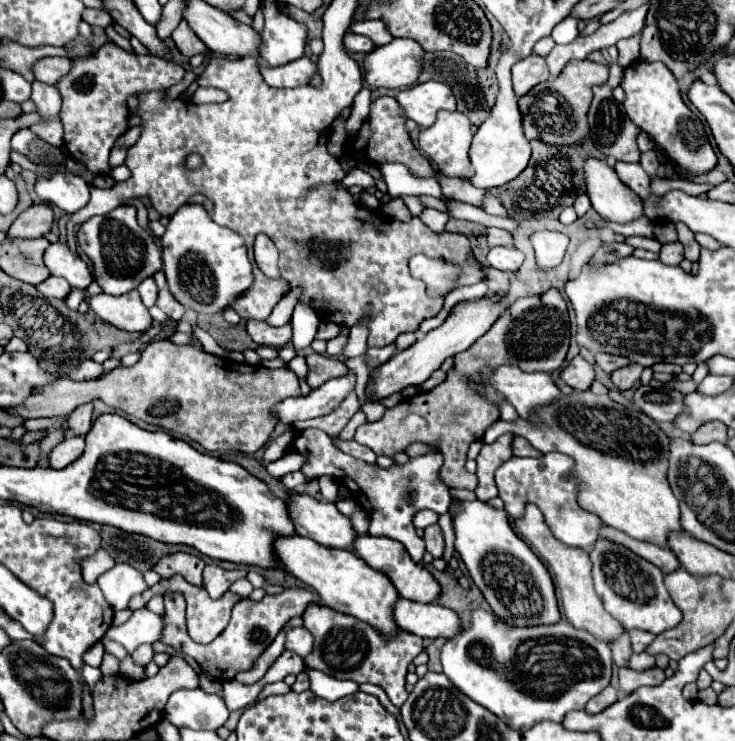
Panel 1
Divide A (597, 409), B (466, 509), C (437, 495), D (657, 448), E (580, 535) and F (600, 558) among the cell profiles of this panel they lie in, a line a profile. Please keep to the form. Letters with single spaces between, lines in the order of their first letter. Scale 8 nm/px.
A D
B
C
E
F

